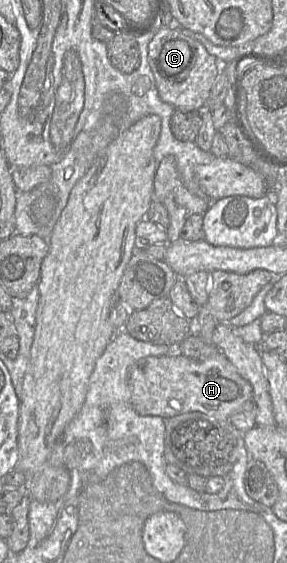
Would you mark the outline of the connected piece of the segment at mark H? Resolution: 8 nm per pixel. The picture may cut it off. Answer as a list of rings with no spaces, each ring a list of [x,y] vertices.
[[[218,351],[205,360],[196,360],[172,352],[165,356],[149,356],[137,361],[130,369],[128,384],[131,392],[131,404],[142,416],[160,416],[170,418],[188,412],[200,412],[218,423],[229,424],[230,416],[246,401],[252,399],[251,384],[245,380],[227,357]]]

